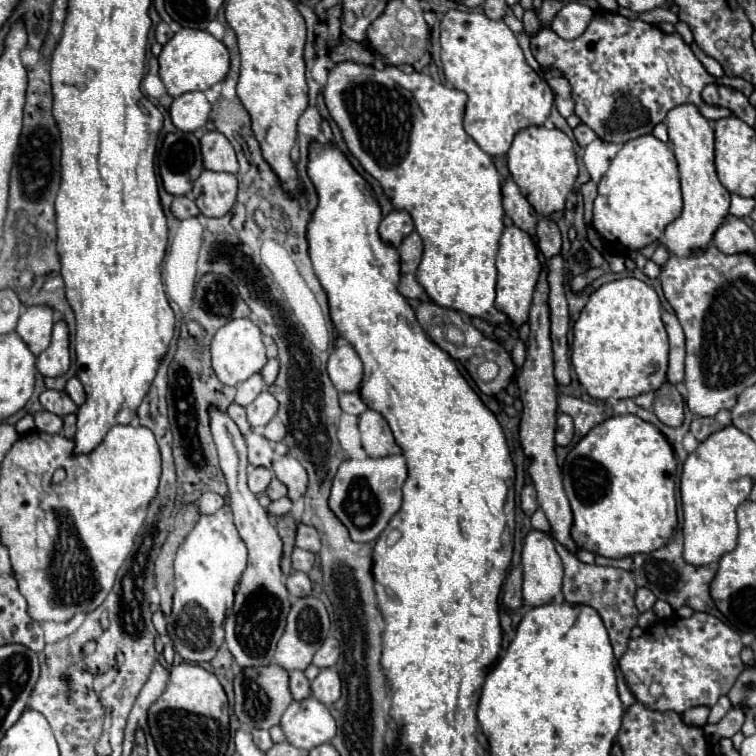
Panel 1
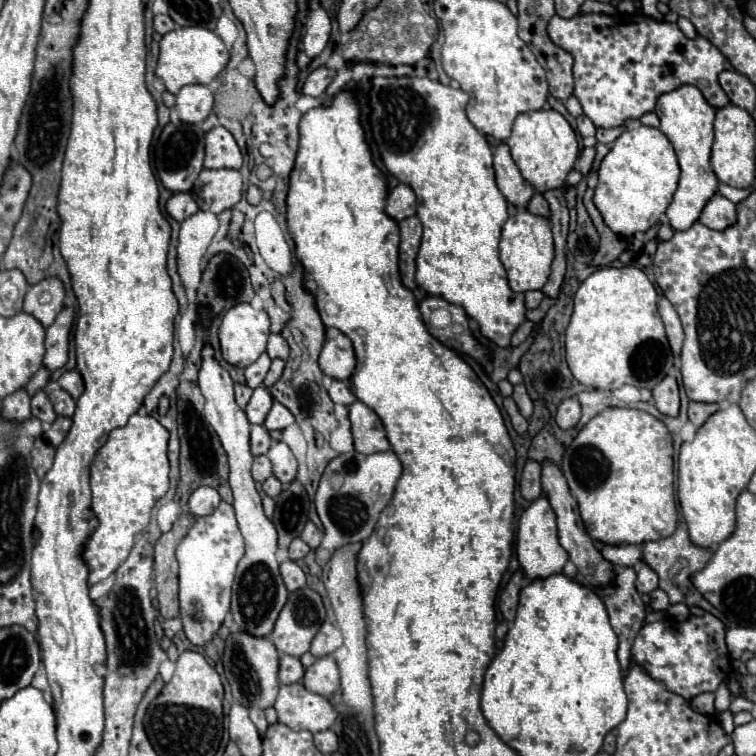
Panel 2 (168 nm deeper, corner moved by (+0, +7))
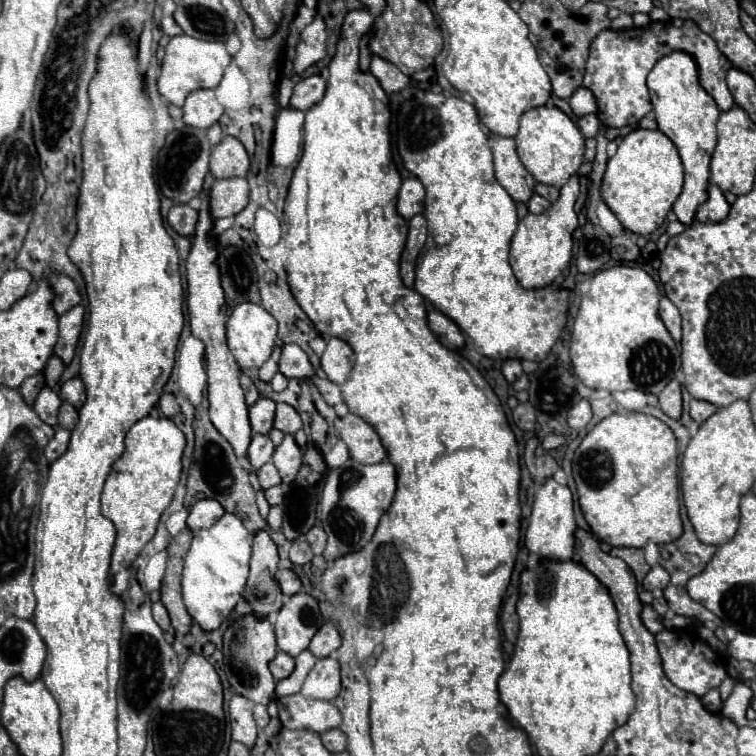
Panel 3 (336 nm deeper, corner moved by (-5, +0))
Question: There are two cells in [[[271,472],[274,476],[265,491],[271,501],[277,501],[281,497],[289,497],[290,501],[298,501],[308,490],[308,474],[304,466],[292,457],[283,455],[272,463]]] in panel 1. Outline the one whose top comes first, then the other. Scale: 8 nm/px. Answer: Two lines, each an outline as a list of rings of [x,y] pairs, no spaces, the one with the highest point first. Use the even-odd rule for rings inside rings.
[[[283,455],[272,463],[271,472],[288,487],[287,497],[290,501],[298,501],[308,490],[308,474],[304,466],[292,457]]]
[[[274,475],[272,481],[270,481],[270,485],[268,485],[265,491],[265,495],[268,496],[271,501],[277,501],[277,499],[281,497],[287,497],[287,493],[288,487]]]

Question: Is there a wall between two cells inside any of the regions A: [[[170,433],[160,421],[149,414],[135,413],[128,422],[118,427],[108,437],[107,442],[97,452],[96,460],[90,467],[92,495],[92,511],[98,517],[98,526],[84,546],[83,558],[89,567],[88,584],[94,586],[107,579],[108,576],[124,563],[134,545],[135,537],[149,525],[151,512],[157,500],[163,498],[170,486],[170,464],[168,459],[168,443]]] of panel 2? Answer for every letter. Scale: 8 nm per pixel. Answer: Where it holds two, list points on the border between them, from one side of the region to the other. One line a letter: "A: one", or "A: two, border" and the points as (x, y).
A: one

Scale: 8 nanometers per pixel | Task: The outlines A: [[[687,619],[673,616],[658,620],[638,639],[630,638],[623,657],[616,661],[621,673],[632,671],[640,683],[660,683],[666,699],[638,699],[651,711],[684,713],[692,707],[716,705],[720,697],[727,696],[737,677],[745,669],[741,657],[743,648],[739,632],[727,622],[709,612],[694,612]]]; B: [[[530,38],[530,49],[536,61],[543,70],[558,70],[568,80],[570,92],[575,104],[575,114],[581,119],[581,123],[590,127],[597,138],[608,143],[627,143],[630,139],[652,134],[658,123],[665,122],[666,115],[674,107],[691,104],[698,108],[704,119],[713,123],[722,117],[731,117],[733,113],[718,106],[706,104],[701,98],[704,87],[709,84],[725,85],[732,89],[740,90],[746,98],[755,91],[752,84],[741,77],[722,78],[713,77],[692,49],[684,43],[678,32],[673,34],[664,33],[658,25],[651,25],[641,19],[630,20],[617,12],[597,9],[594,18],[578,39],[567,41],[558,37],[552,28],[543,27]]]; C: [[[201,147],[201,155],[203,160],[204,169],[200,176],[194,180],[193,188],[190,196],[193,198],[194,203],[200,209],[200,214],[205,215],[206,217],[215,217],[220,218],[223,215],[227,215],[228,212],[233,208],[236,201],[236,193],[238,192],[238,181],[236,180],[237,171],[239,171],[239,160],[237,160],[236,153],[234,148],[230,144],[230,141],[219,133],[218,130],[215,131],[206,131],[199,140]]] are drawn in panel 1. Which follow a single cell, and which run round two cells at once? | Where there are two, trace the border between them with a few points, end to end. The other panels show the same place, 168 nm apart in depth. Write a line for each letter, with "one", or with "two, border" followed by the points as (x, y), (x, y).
A: one
B: one
C: two, border (204, 168), (220, 171), (235, 174)

